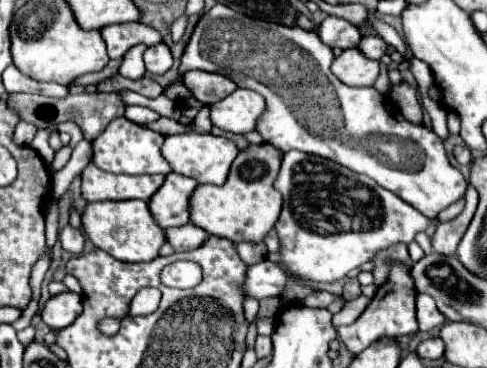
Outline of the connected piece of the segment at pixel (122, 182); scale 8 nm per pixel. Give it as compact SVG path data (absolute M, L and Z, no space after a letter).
M89 164L81 174L81 192L87 202L99 202L99 200L131 200L141 198L149 200L163 184L165 176L125 174L111 174L103 172L97 166Z

